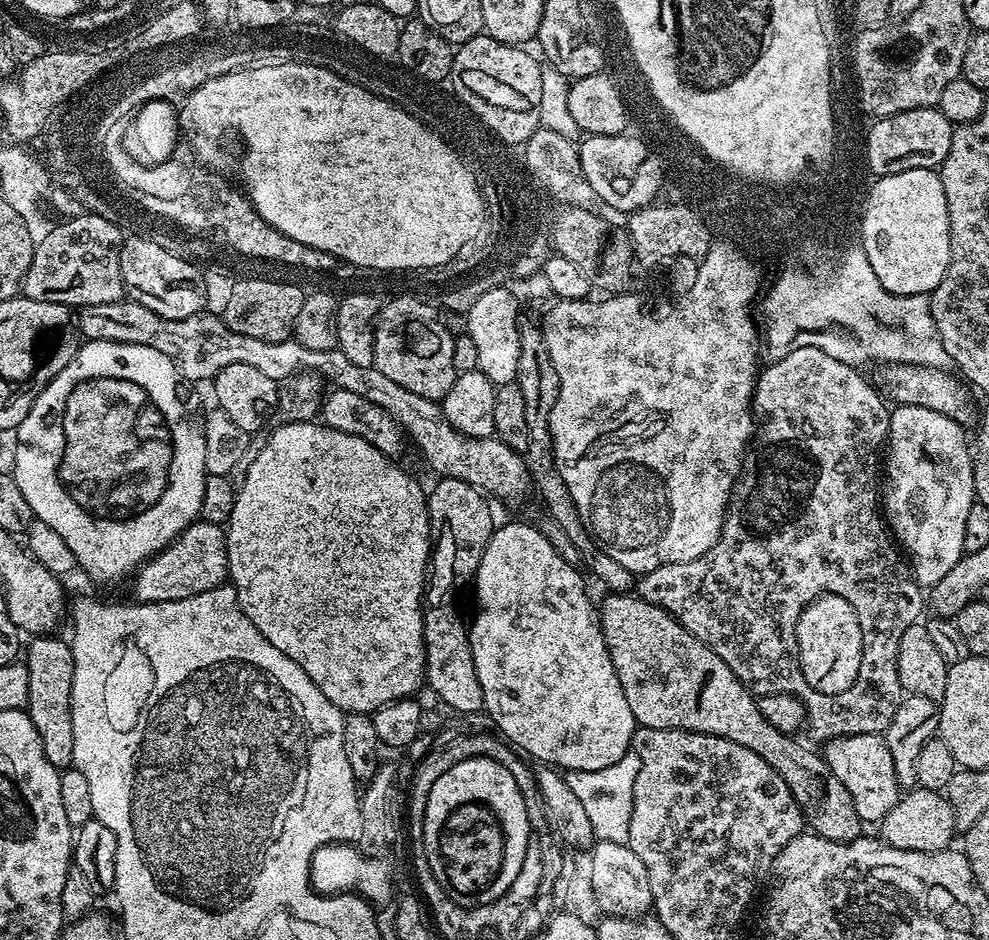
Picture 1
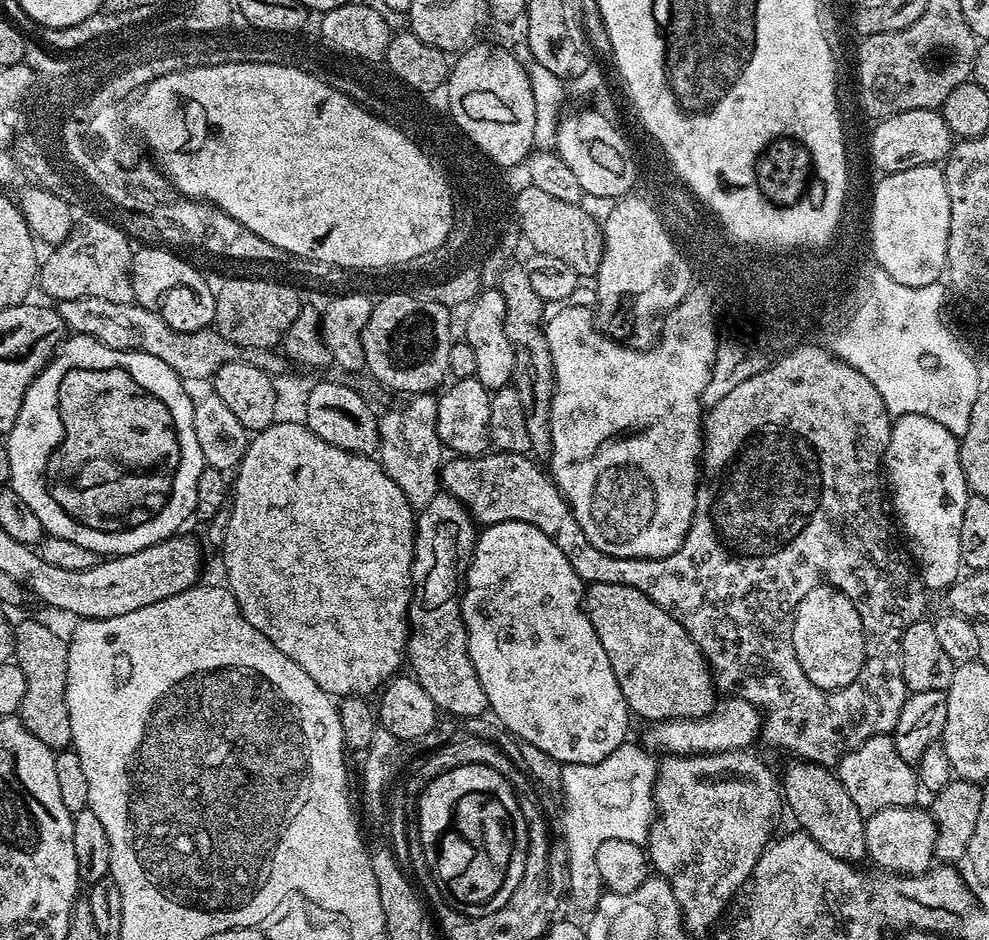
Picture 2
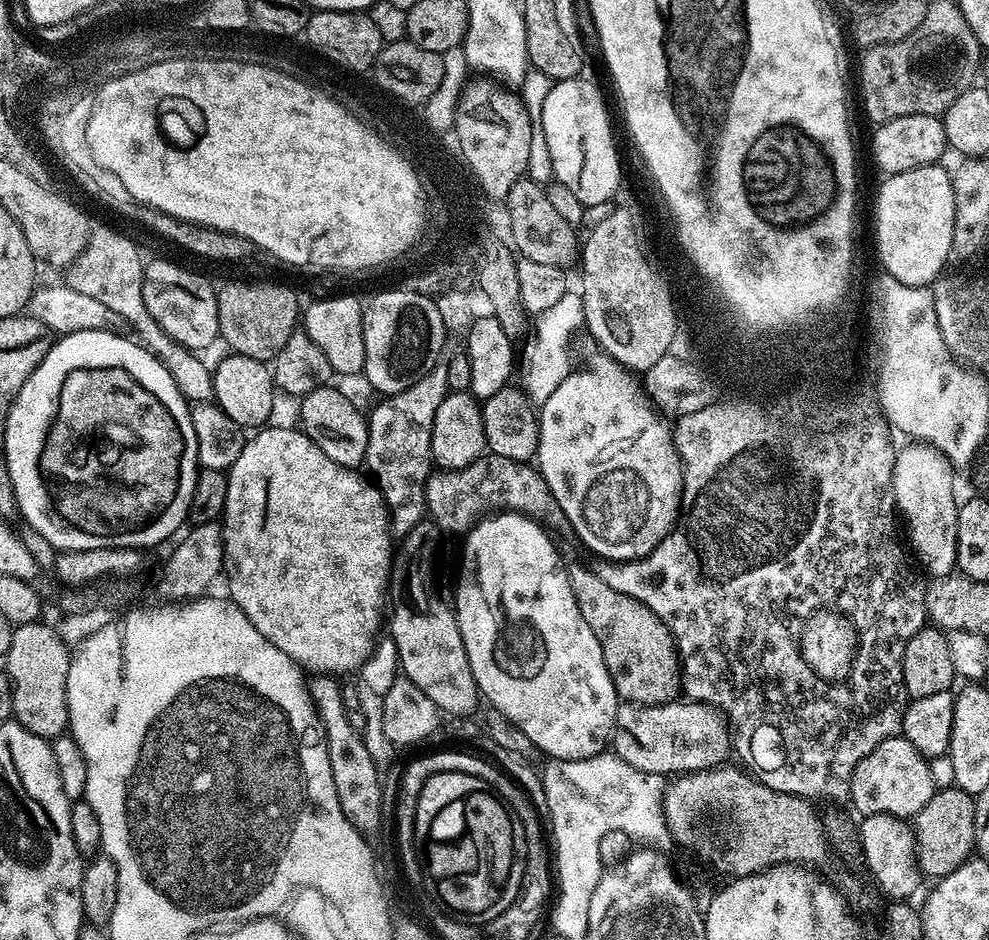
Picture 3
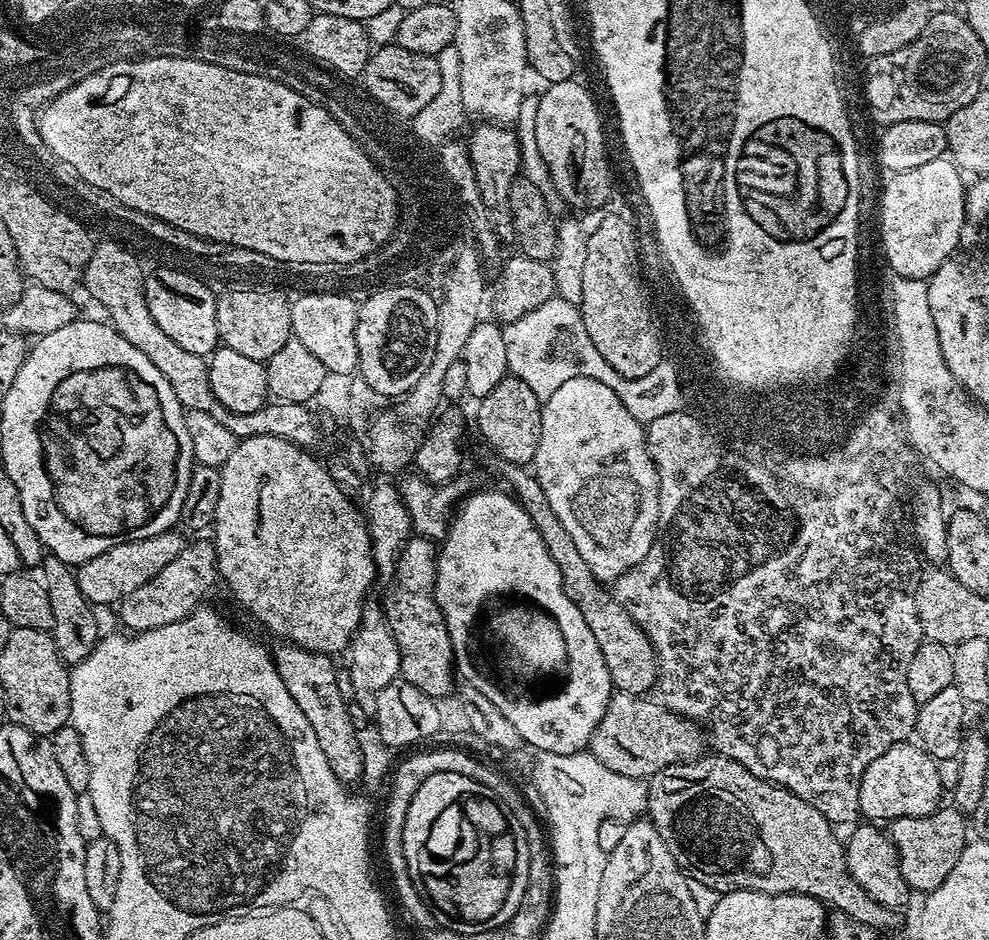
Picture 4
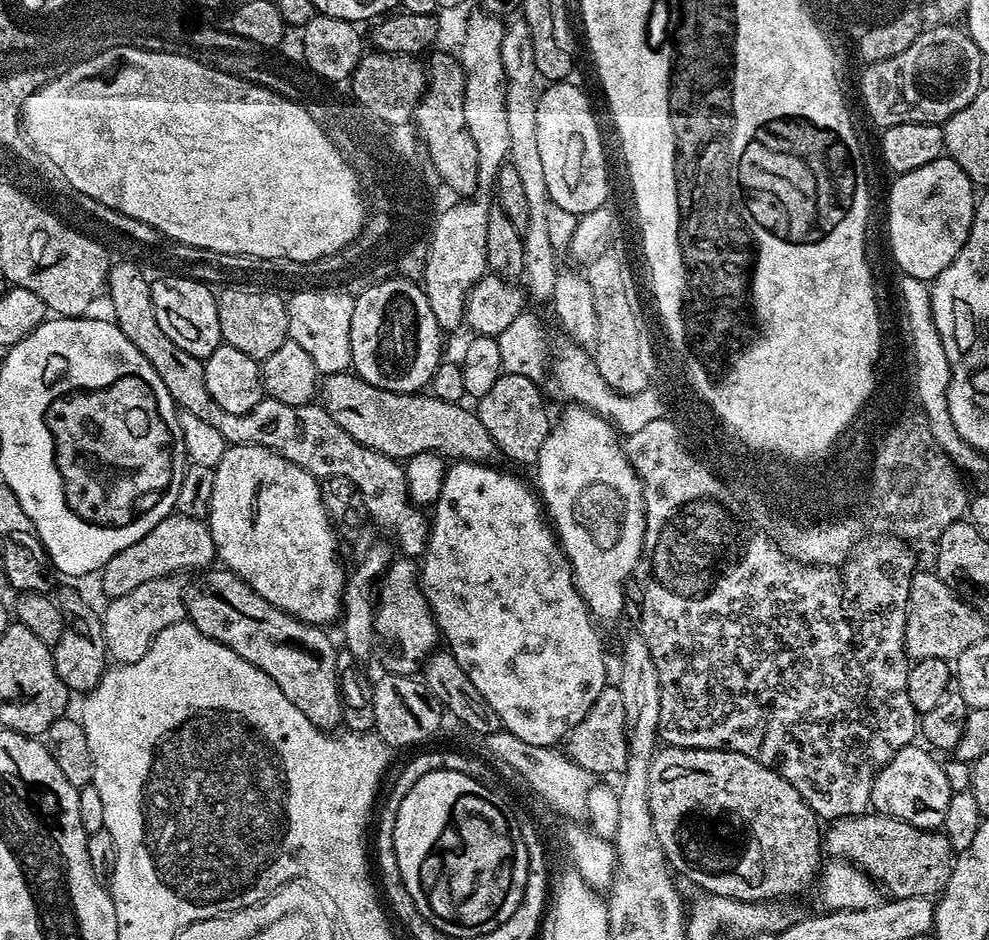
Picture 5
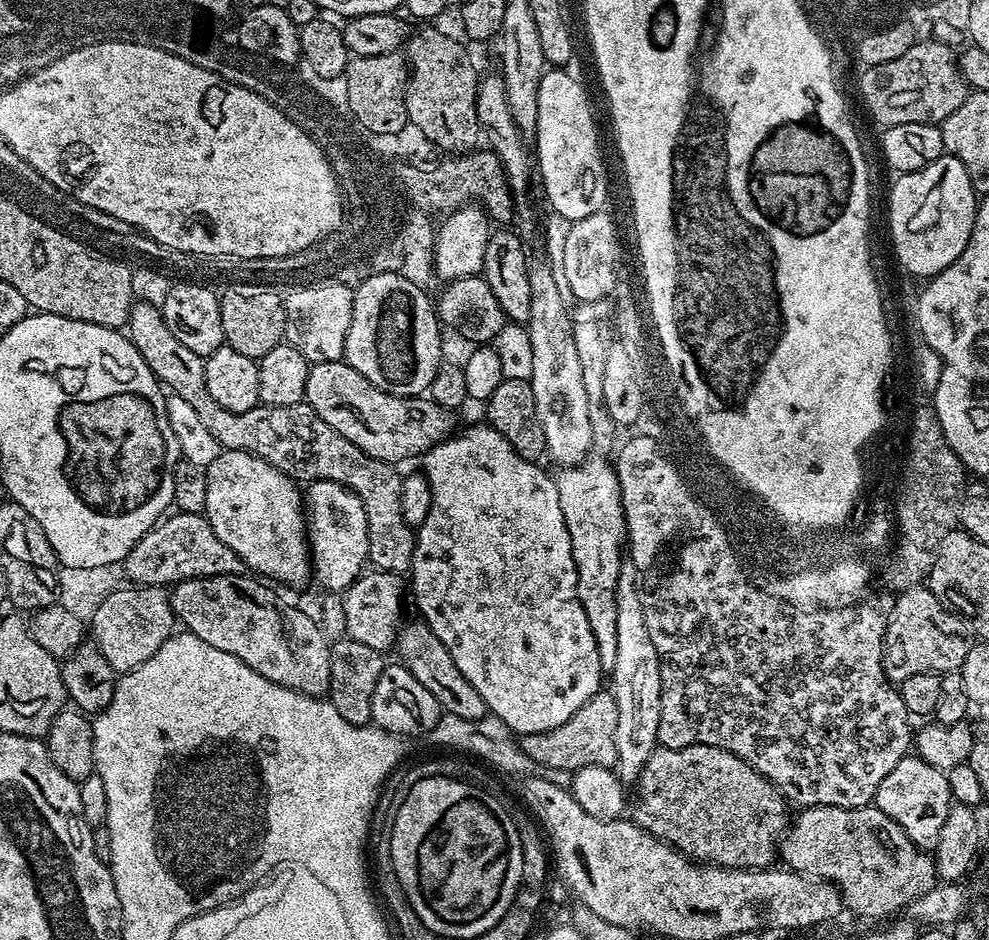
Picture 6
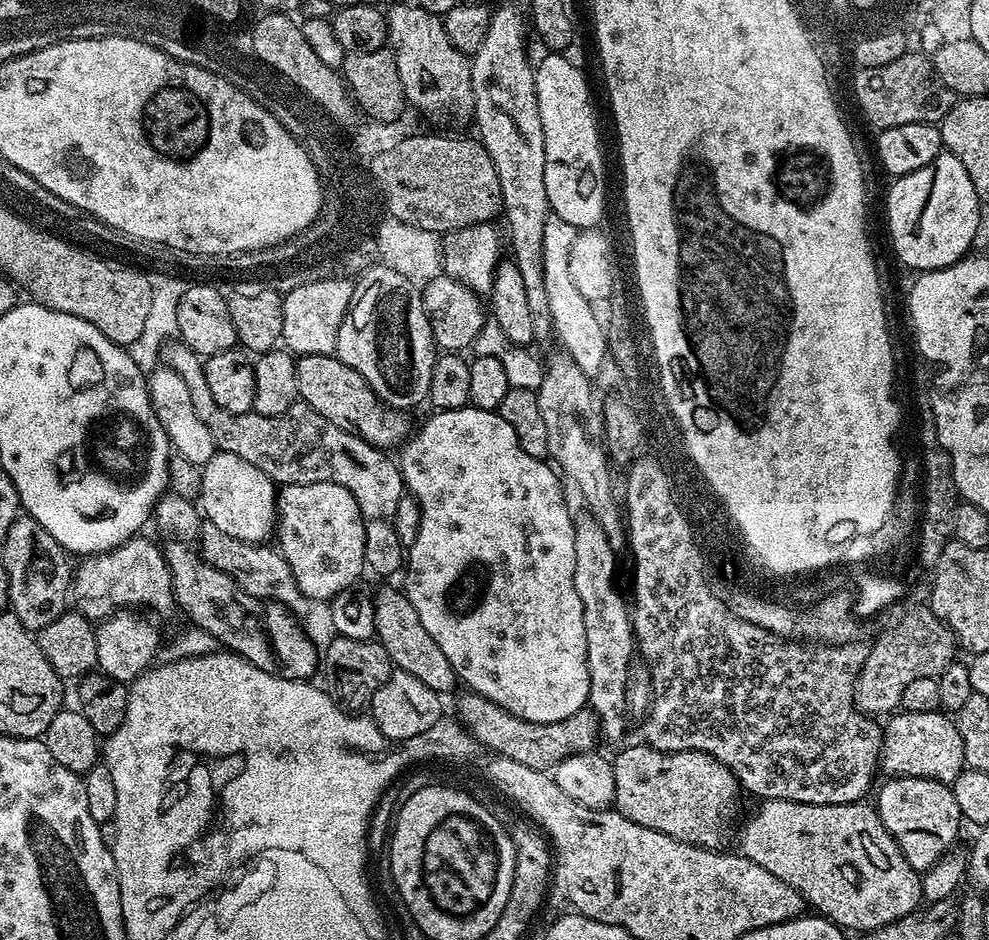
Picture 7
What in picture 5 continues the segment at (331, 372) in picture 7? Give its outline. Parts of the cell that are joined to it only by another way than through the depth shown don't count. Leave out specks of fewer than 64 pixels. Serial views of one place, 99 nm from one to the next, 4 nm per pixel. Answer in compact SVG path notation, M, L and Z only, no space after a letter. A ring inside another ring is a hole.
M351 371L327 377L322 384L322 406L362 446L386 454L391 460L409 460L414 454L439 452L452 462L488 464L501 459L500 448L471 407L442 402L442 398L420 392L382 390Z

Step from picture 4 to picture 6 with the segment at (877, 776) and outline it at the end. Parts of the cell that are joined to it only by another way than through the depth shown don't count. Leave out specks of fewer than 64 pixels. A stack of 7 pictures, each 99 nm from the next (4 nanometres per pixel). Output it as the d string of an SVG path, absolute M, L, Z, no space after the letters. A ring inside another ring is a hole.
M915 754L904 756L882 778L876 788L875 807L882 810L882 814L889 816L914 842L925 850L935 849L938 842L938 830L942 830L942 822L946 822L946 814L950 814L954 801L948 785L948 773L943 768L930 766L925 760Z

